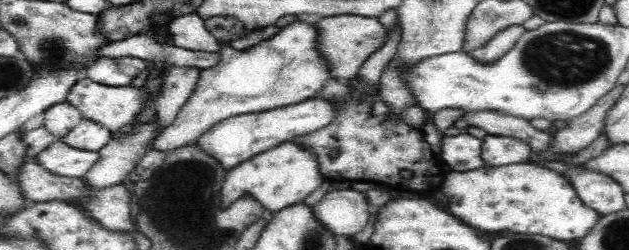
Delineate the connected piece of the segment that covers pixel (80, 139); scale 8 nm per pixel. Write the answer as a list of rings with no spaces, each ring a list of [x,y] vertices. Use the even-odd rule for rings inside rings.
[[[82,118],[79,124],[62,138],[62,141],[78,150],[100,152],[111,138],[112,134],[105,126]]]

